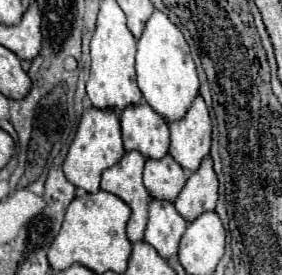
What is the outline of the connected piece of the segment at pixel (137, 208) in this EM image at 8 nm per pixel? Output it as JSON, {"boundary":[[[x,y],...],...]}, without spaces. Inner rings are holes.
{"boundary":[[[128,151],[116,165],[112,165],[102,173],[100,181],[100,189],[114,193],[116,197],[120,197],[124,203],[130,205],[132,217],[128,221],[128,239],[132,243],[142,241],[144,237],[148,221],[148,203],[152,199],[142,183],[144,163],[146,157],[140,151]]]}

